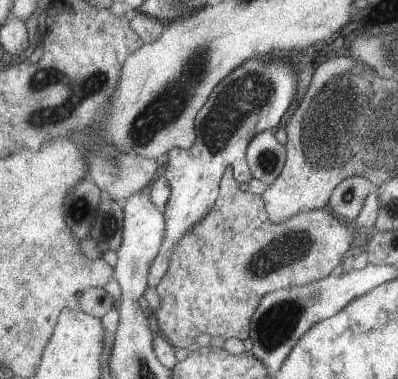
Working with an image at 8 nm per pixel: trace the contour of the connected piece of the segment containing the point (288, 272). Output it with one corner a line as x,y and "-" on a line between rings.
229,172
221,181
220,199
205,221
201,221
173,253
172,264
164,280
156,287
160,307
153,311
158,329
177,348
191,350
195,339
202,333
221,337
223,340
237,337
250,338
250,323
257,307
267,293
288,287
309,285
339,272
345,261
345,253
366,236
359,236
352,223
339,218
333,209
318,209
299,213
297,217
277,223
269,217
264,197
249,191
241,191
234,174

